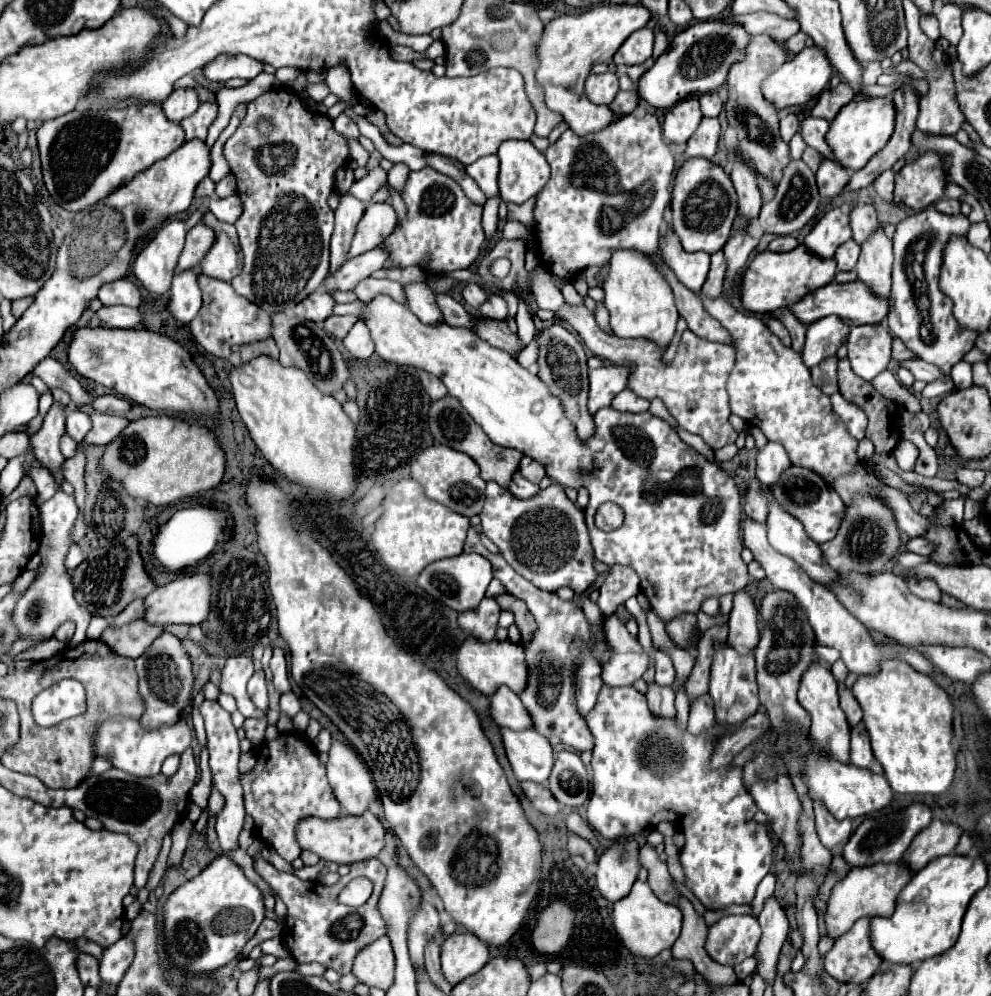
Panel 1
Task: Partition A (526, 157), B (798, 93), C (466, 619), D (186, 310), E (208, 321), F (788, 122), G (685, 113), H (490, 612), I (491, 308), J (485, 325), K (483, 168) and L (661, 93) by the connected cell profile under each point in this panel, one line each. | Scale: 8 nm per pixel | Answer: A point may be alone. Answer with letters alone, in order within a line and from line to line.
A
B
C H
D
E
F
G
I
J
K
L

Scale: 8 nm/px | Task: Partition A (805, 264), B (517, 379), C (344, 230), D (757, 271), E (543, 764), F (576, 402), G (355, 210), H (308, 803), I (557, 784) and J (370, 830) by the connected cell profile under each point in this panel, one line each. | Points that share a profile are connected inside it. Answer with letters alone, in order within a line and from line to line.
A D
B
C G
E
F
H
I
J

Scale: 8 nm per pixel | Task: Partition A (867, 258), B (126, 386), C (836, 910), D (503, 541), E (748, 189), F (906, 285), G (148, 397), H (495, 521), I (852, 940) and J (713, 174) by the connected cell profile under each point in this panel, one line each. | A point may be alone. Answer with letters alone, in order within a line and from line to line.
A
B G
C
D H
E
F
I
J

